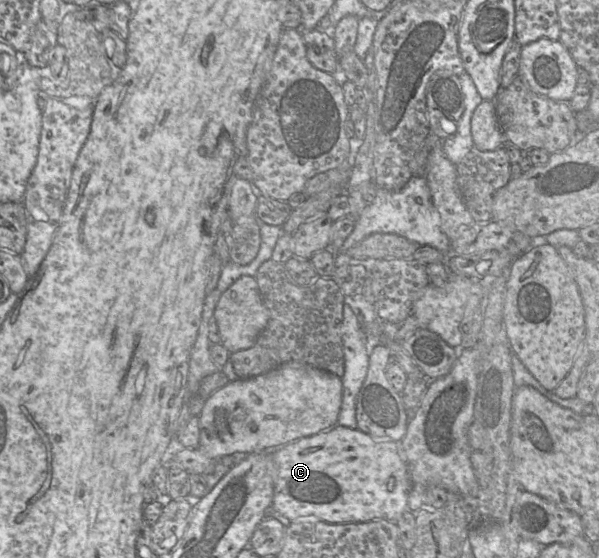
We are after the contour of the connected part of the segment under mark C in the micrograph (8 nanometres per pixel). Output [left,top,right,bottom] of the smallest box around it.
[272,424,410,523]

